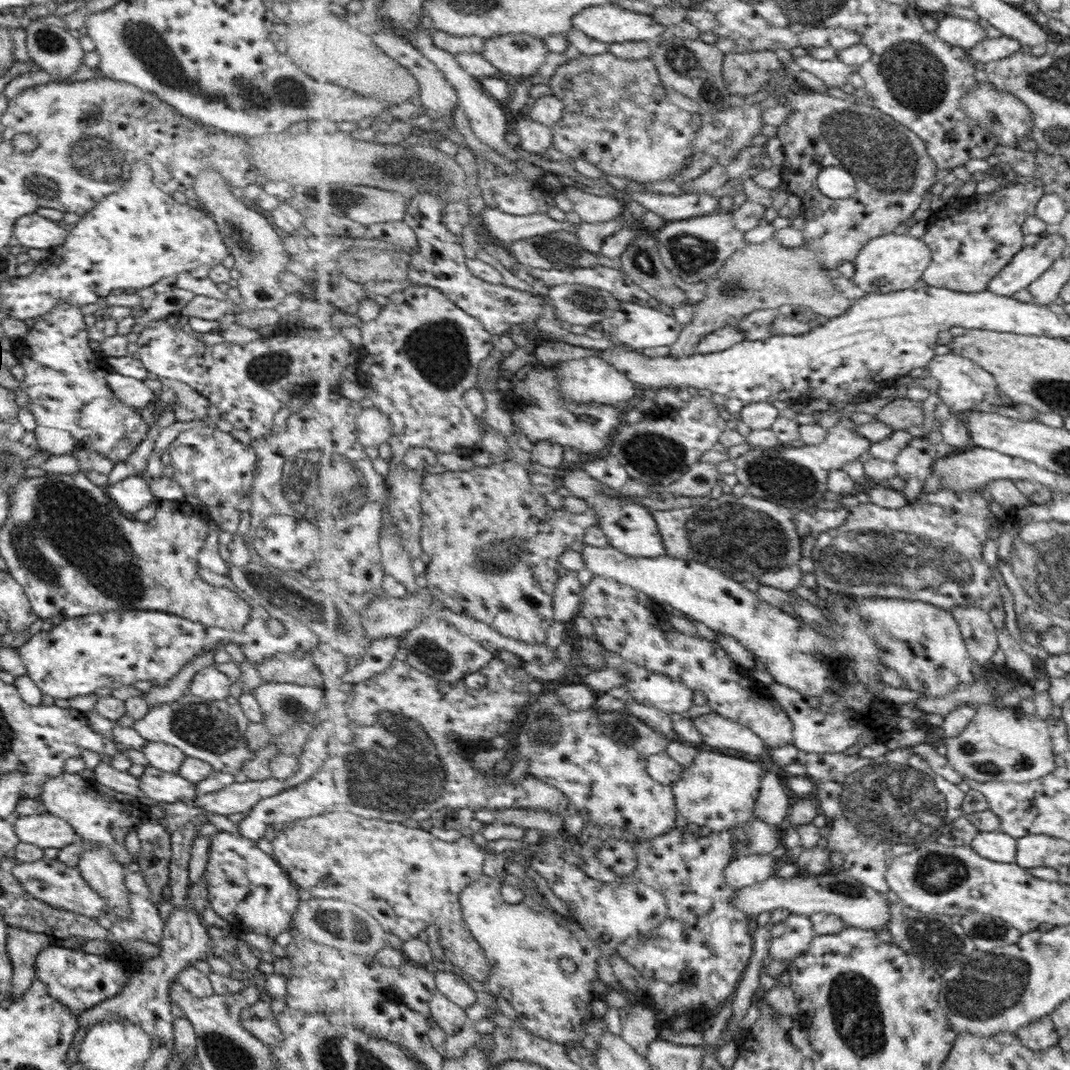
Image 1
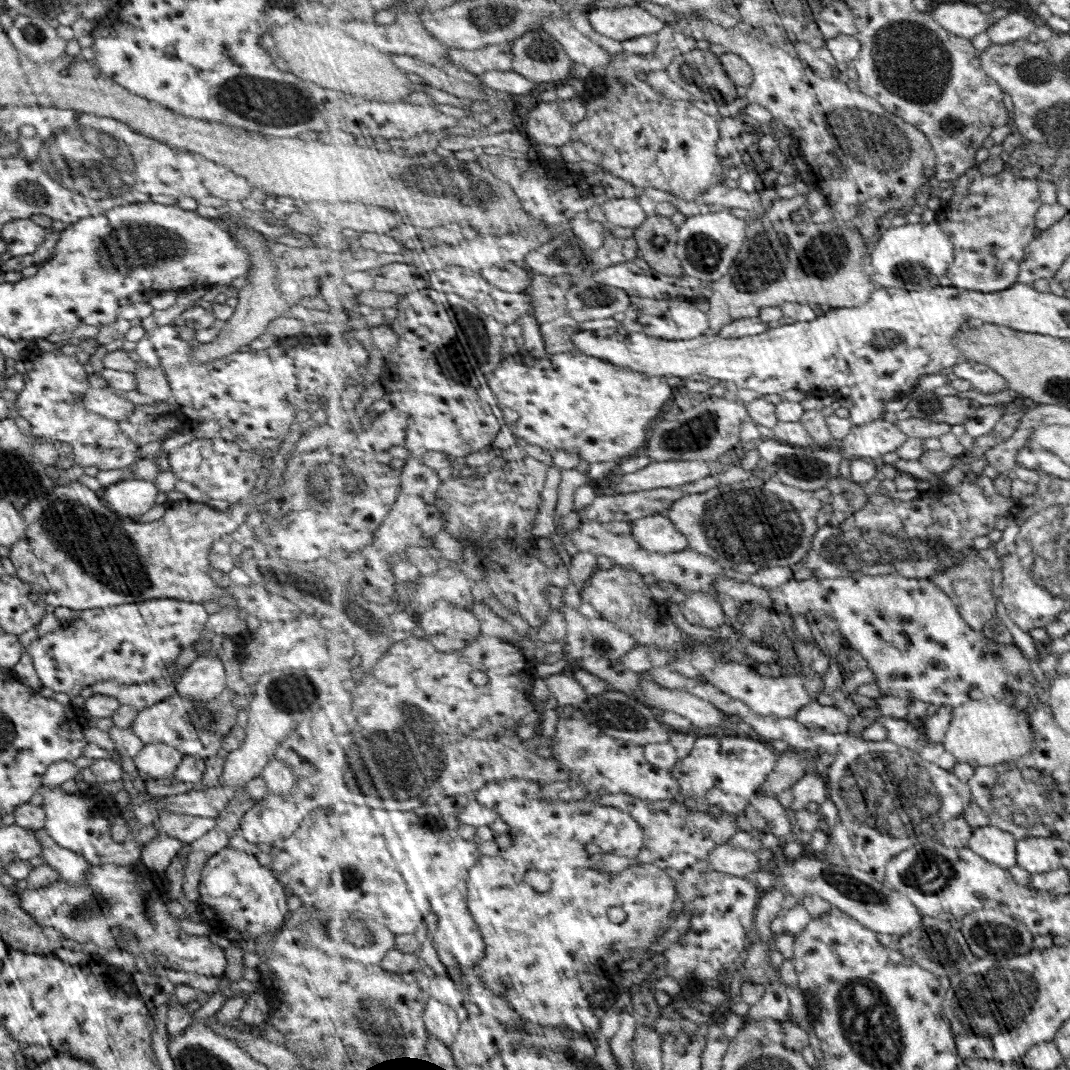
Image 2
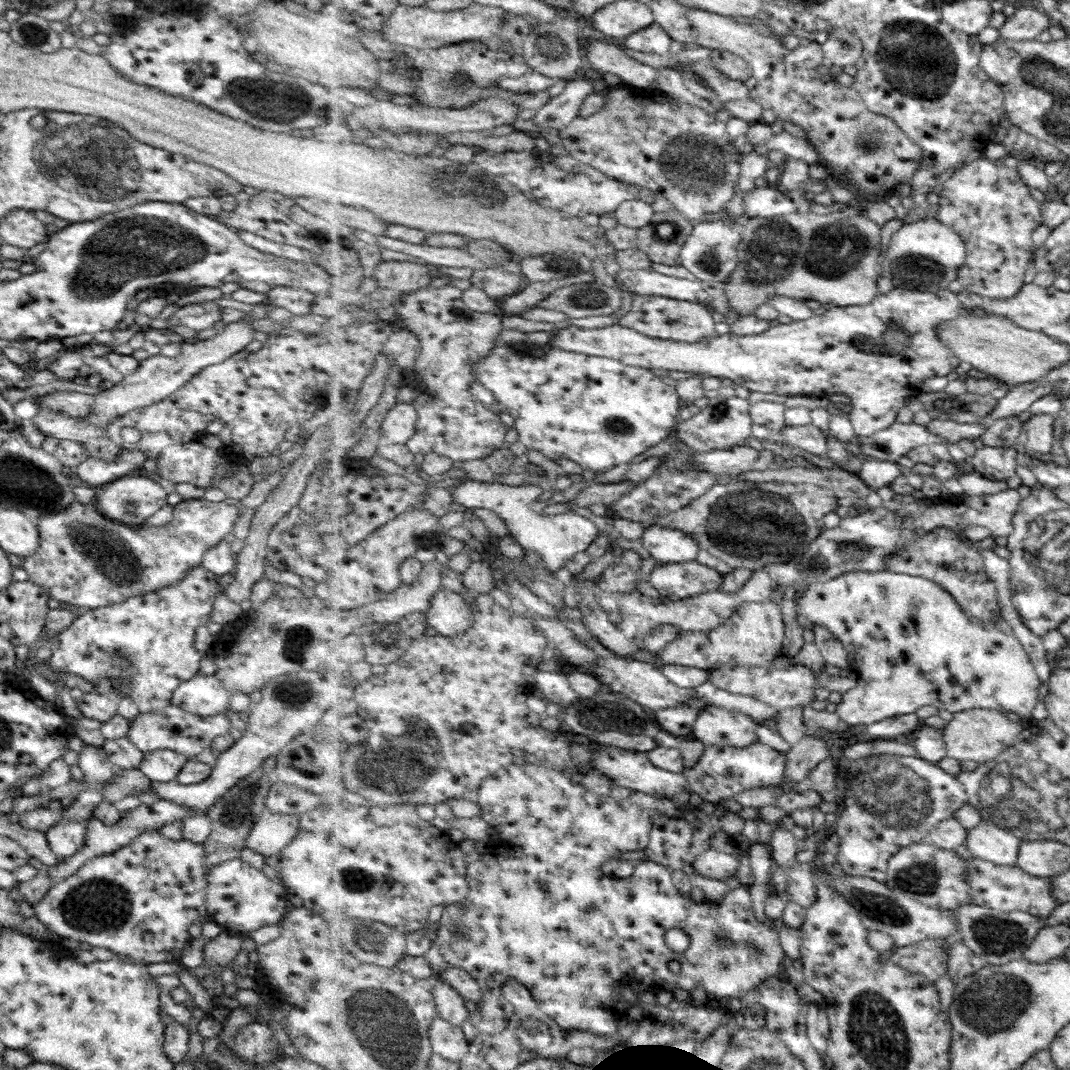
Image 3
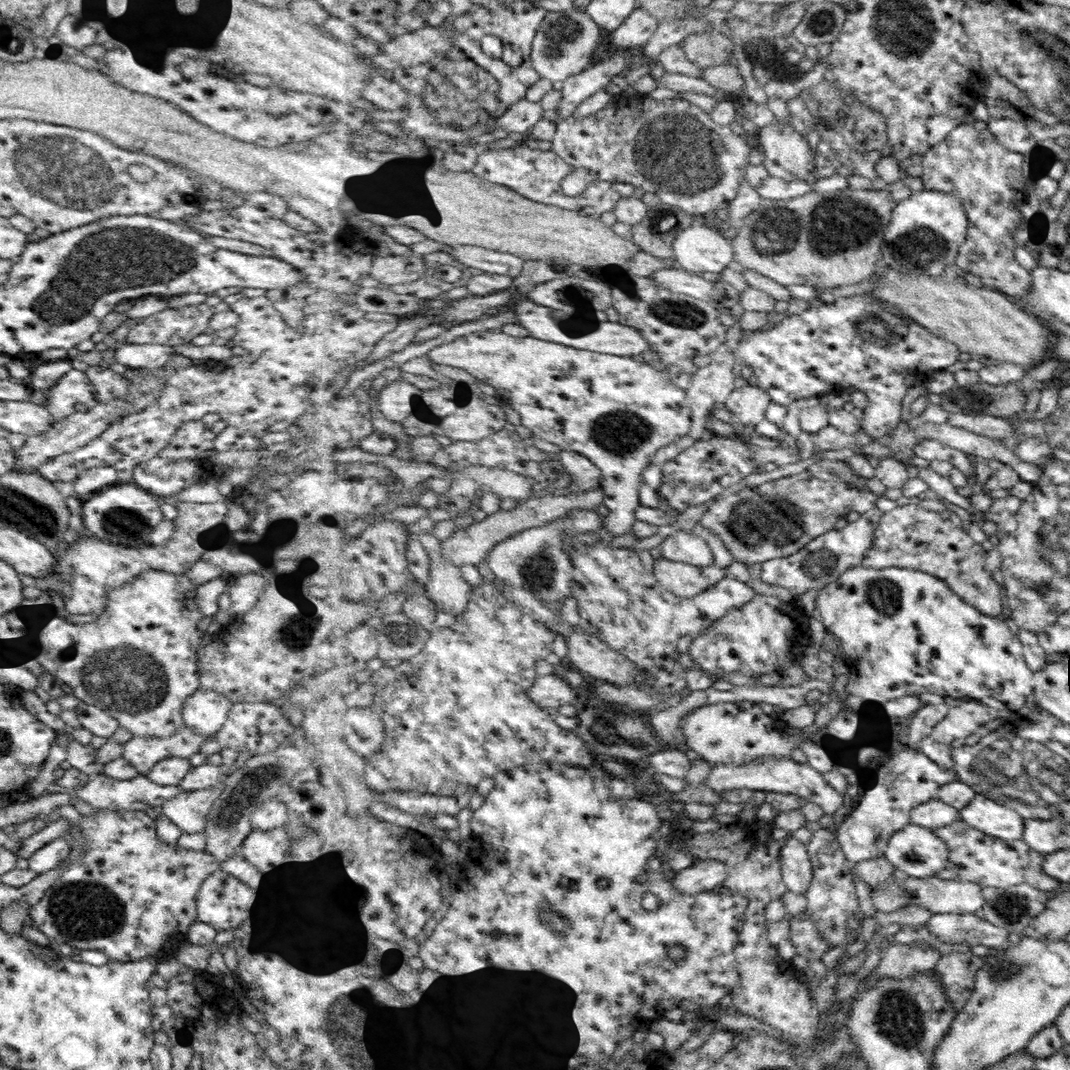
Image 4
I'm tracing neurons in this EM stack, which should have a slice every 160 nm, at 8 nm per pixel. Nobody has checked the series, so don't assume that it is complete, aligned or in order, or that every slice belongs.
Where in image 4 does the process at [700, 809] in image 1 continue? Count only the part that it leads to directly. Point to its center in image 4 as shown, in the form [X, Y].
[780, 774]

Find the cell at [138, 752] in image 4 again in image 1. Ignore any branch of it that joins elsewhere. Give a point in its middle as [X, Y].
[209, 731]

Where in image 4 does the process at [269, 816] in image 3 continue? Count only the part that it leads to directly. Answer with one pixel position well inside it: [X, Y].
[267, 851]

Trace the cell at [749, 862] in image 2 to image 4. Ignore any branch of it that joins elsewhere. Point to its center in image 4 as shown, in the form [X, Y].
[703, 876]

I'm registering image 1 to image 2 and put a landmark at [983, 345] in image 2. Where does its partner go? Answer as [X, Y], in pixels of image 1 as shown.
[966, 346]

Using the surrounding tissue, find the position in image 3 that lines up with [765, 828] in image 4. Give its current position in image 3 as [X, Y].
[763, 830]

